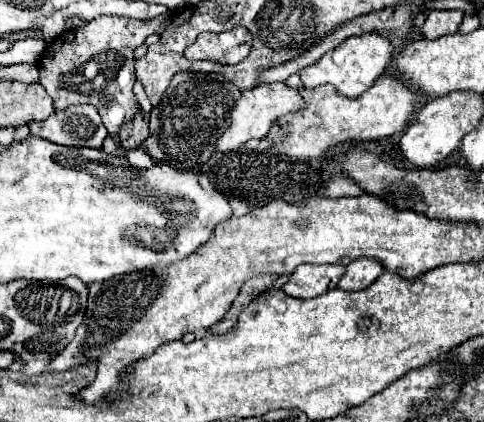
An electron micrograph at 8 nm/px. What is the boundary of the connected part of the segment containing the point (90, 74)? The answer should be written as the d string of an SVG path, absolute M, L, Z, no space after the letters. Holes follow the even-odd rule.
M98 16L86 26L66 32L52 42L50 56L40 58L40 84L54 100L54 110L68 108L72 104L92 104L98 108L104 126L110 136L116 136L120 126L130 122L138 110L132 86L134 74L134 50L144 44L150 34L162 34L170 26L166 16L152 20L130 20L126 16ZM102 98L110 98L102 104Z

